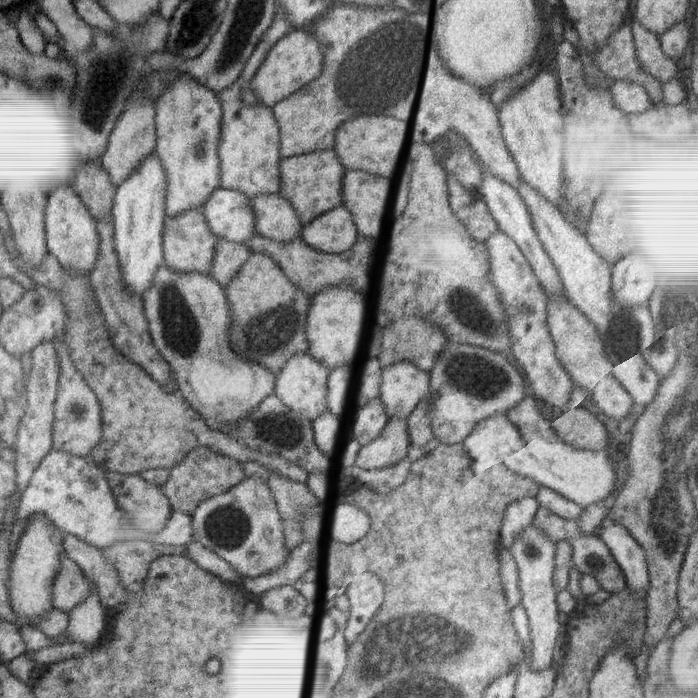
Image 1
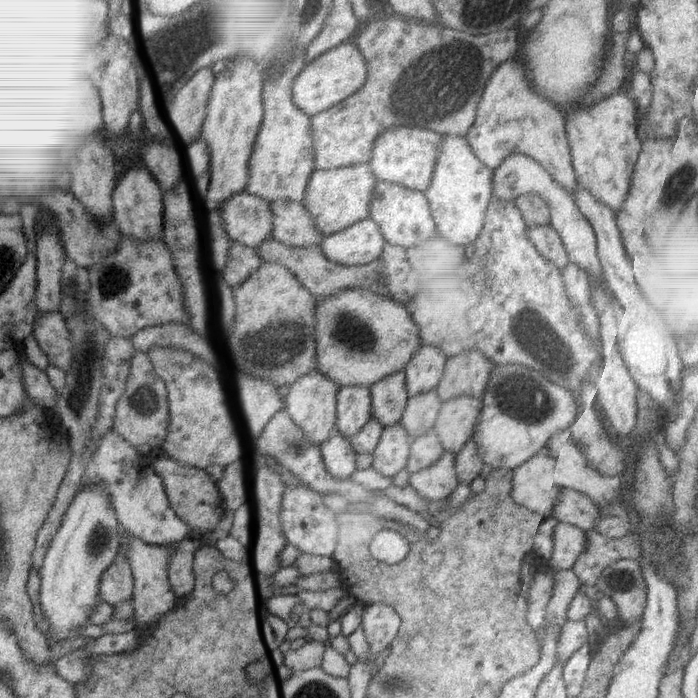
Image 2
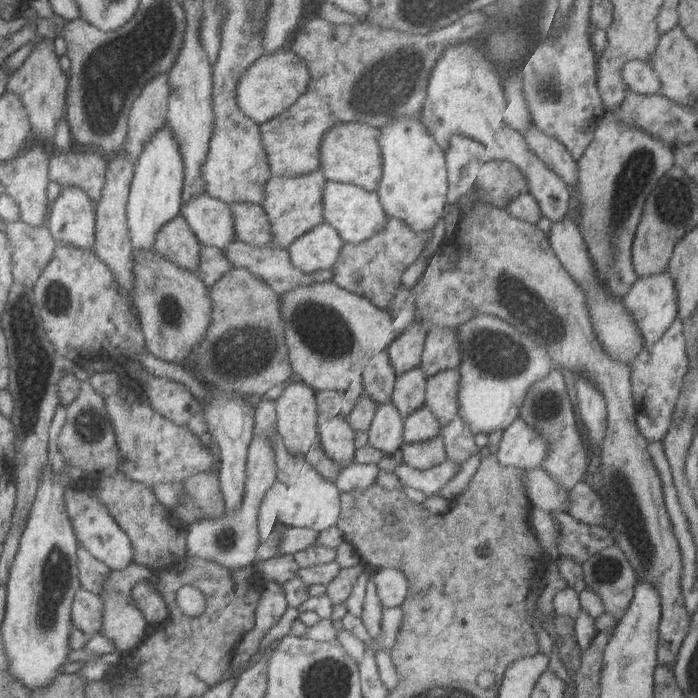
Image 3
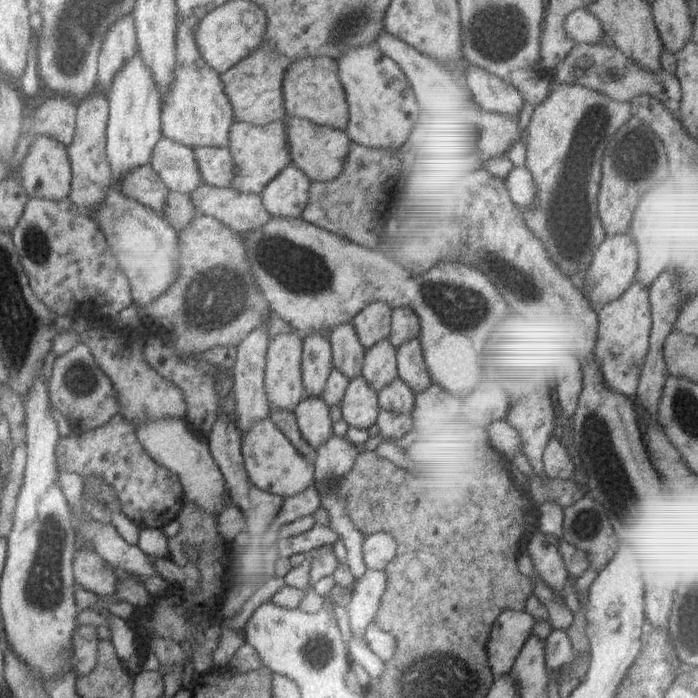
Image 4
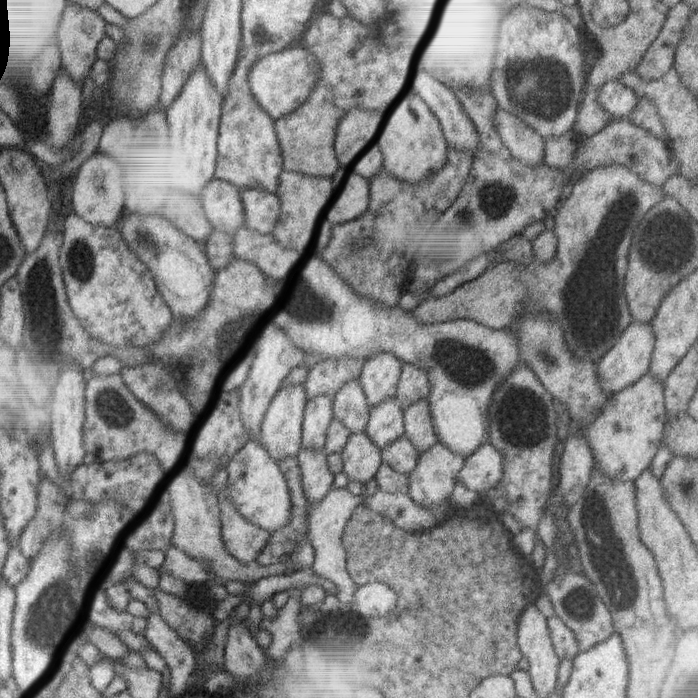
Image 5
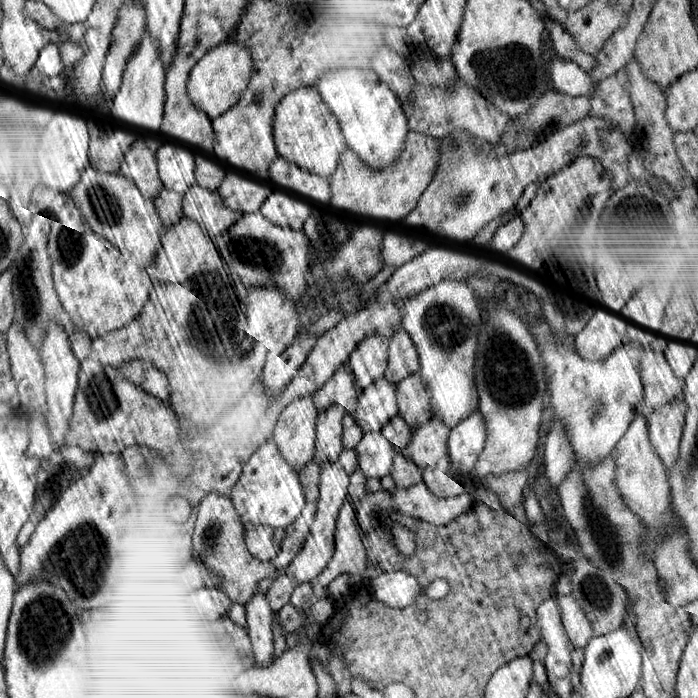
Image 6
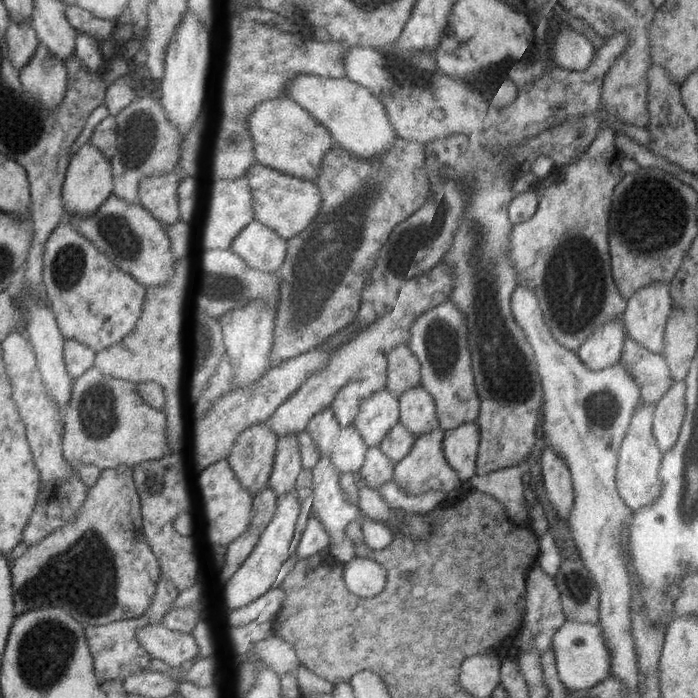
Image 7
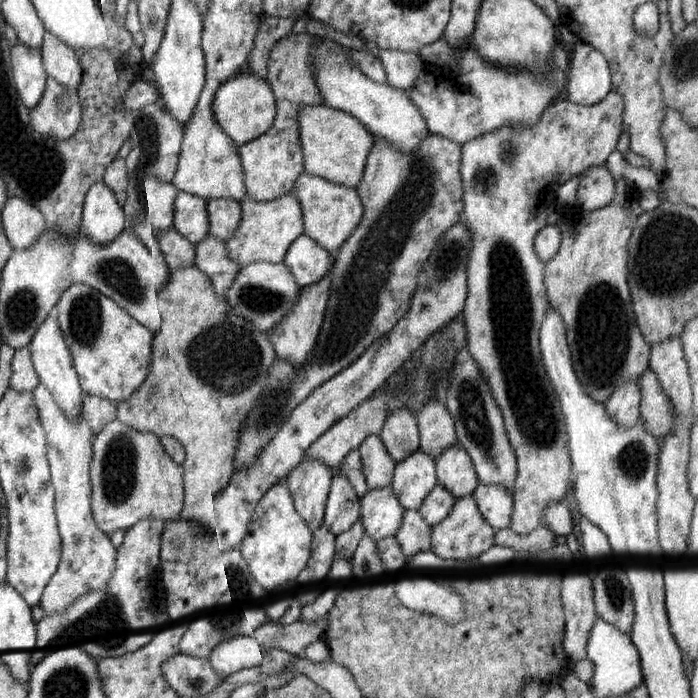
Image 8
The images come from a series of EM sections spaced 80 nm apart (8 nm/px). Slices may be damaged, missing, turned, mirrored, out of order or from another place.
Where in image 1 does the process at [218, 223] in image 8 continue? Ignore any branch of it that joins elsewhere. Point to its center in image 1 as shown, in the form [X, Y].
[275, 220]

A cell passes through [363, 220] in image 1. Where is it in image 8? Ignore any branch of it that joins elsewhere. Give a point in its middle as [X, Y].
[330, 213]

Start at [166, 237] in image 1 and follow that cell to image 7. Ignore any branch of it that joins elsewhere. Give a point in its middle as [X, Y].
[160, 195]

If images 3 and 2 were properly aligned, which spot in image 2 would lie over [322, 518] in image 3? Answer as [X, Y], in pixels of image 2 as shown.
[319, 544]

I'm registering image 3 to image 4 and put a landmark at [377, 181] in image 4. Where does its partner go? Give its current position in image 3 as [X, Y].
[401, 245]

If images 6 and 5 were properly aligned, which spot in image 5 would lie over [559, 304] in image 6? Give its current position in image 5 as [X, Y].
[573, 346]

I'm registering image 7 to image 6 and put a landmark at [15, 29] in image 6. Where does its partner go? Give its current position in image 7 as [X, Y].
[53, 30]

